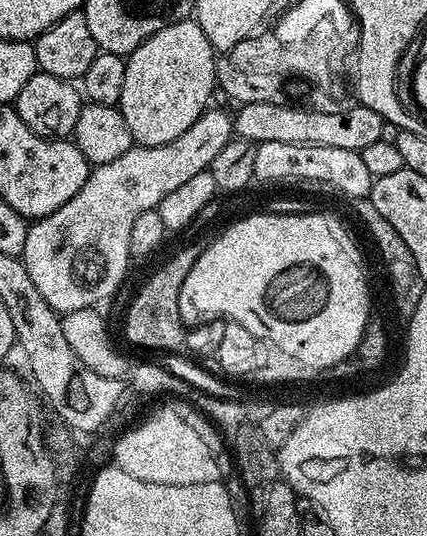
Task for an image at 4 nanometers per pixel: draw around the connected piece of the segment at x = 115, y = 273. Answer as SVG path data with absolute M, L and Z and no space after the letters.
M213 106L206 110L195 122L191 122L191 126L187 130L183 130L183 134L179 134L179 138L175 138L175 142L167 142L163 146L151 146L150 148L134 146L127 150L127 154L123 154L123 158L115 158L115 162L96 165L90 171L83 190L79 190L79 194L75 194L75 198L71 198L63 206L59 206L59 210L55 210L41 220L34 220L29 224L23 259L27 266L27 274L31 274L31 282L35 282L35 287L39 289L39 294L43 294L43 298L47 298L49 305L58 314L68 314L75 310L83 310L84 308L100 305L100 300L107 299L125 280L125 271L128 270L129 263L131 263L129 243L131 242L131 225L134 224L135 218L139 218L139 214L144 212L154 211L157 204L163 202L163 198L167 198L167 194L171 194L171 190L183 186L183 182L188 182L189 179L195 178L195 174L206 171L209 163L215 158L215 154L219 154L219 150L223 150L223 146L227 146L227 142L234 139L234 136L233 116L230 113L225 113L223 109Z

